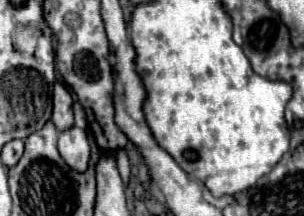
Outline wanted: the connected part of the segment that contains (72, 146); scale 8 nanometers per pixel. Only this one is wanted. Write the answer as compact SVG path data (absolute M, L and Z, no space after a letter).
M72 127L68 131L60 133L58 139L58 151L62 159L72 167L74 171L86 171L90 163L90 143L86 139L86 133L78 127Z

